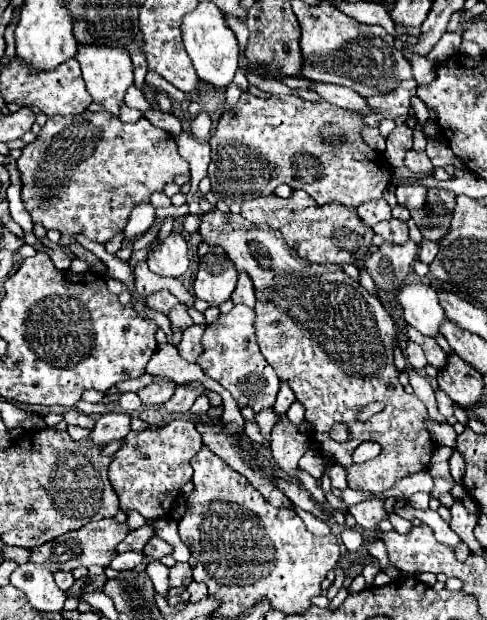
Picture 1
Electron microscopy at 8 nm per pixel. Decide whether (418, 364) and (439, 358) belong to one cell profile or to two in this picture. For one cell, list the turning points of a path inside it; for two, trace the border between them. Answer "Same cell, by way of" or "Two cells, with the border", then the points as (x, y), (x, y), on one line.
Two cells, with the border (410, 341), (414, 342), (415, 344), (419, 344), (419, 346), (423, 349), (423, 352), (425, 353), (428, 363)

